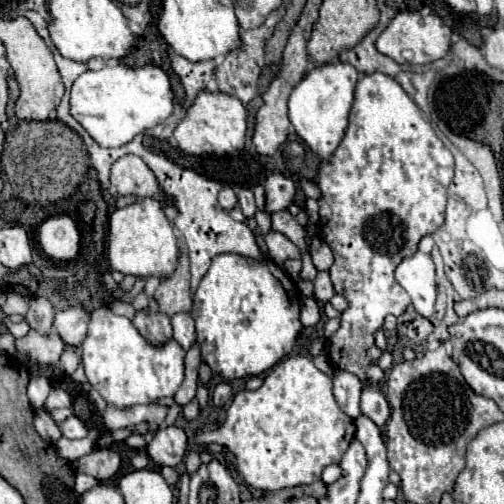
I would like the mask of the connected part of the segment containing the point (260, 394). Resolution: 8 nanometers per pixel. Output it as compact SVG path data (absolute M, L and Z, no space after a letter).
M290 356L268 372L258 390L242 390L234 394L232 404L226 410L226 420L216 430L210 430L210 442L218 442L234 452L236 468L252 488L274 492L318 482L328 464L340 462L354 434L354 420L338 406L332 394L332 380L312 364L310 356Z

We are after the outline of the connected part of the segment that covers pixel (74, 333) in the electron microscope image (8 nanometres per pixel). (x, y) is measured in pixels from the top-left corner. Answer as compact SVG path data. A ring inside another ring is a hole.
M68 306L66 310L58 310L54 316L54 330L60 334L64 344L80 346L88 332L88 312L82 306Z

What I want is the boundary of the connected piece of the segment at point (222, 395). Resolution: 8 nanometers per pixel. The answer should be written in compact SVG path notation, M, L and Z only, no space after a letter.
M220 382L220 384L214 388L212 402L214 402L216 406L220 406L220 404L226 404L226 402L230 400L230 396L232 396L232 388L230 388L230 384L226 384L226 382Z

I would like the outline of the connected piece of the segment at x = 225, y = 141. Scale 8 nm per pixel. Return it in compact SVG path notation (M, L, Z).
M200 90L194 104L186 110L184 118L174 128L174 138L186 154L234 154L244 148L246 136L246 108L238 98L224 92Z

